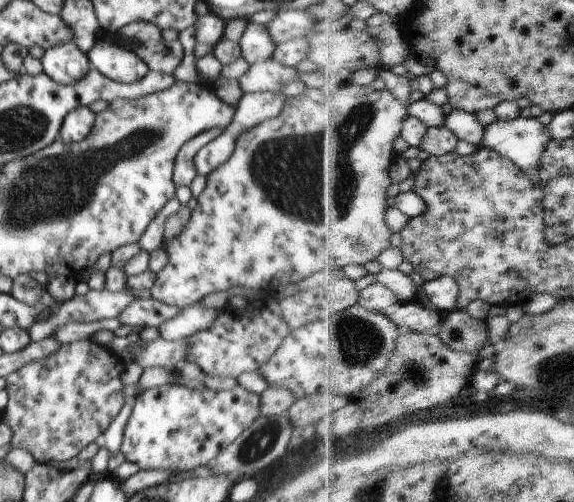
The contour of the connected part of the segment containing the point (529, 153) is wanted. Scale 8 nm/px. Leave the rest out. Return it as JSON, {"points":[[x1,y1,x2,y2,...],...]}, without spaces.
{"points":[[538,117,499,120,486,127,483,146,498,150,523,170,534,174,549,143,555,139,550,126]]}

